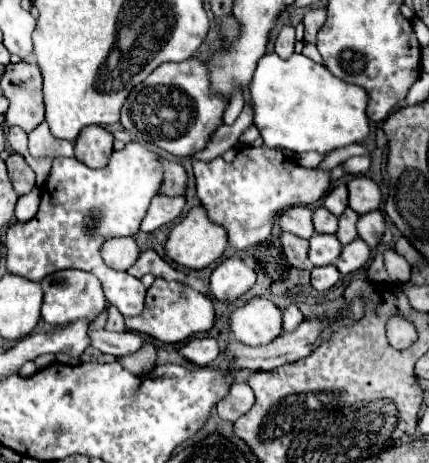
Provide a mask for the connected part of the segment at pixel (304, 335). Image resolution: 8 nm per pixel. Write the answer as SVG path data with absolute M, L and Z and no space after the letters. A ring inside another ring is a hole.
M304 320L294 332L282 332L274 342L266 346L252 348L246 344L230 342L226 346L226 354L230 362L236 362L238 368L248 368L252 372L272 370L286 362L310 356L322 328L324 324L320 320Z

